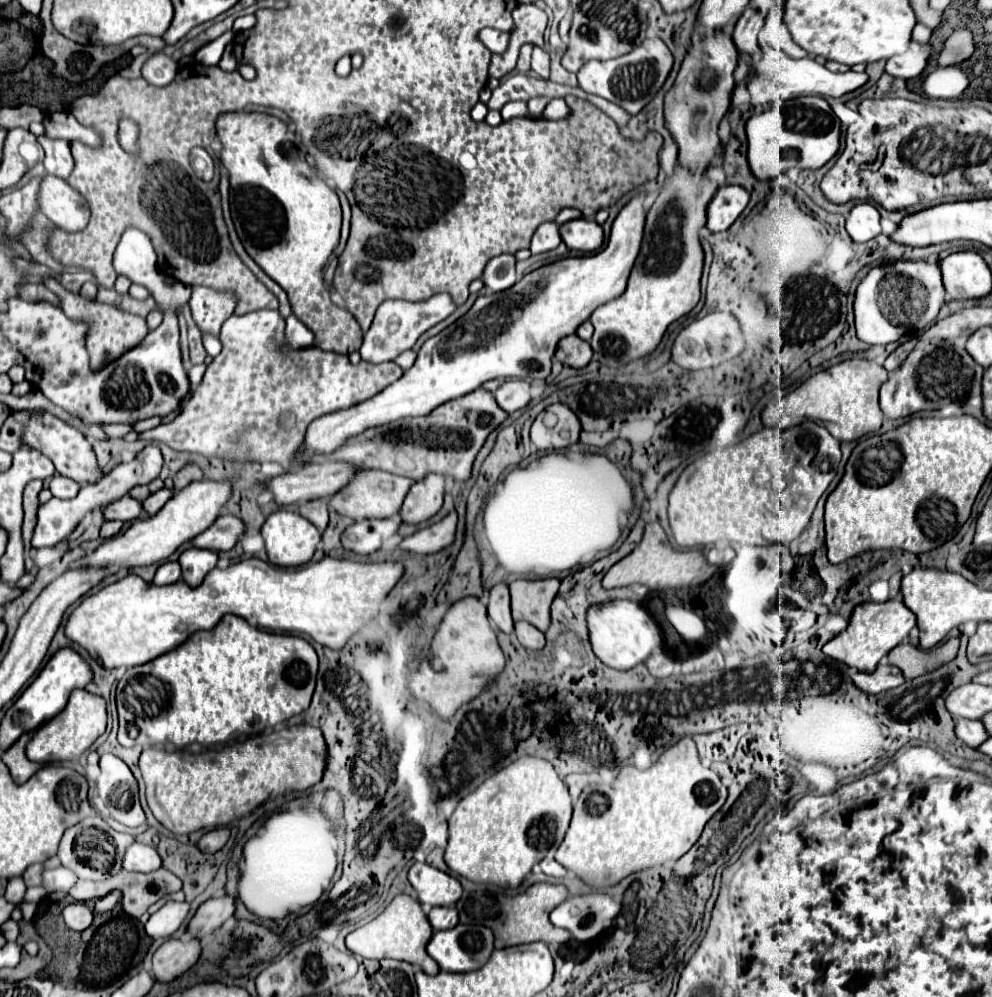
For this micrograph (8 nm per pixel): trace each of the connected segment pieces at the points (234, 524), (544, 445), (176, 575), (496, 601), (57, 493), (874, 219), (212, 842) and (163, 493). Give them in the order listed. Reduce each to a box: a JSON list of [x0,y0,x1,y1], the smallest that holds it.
[[193,515,247,551],[531,405,581,451],[153,561,181,585],[489,583,513,633],[51,475,81,499],[845,203,881,243],[197,827,231,853],[145,487,175,515]]

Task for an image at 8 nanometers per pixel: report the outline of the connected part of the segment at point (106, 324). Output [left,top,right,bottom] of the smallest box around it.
[45,279,149,369]

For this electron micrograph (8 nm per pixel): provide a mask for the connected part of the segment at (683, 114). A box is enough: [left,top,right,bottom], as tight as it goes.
[665,35,737,173]

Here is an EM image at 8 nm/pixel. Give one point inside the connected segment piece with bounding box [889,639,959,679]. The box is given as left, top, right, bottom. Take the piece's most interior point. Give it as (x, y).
(913, 661)

